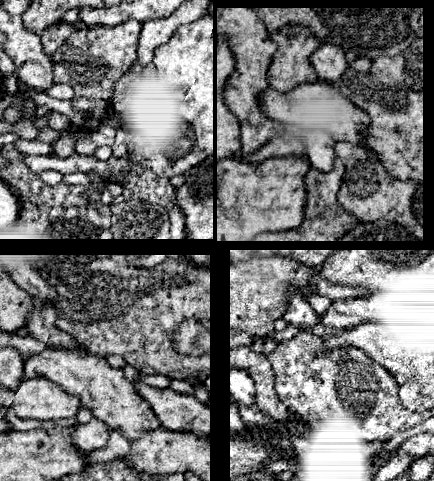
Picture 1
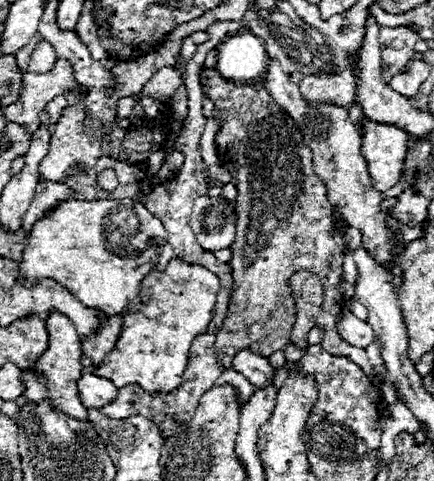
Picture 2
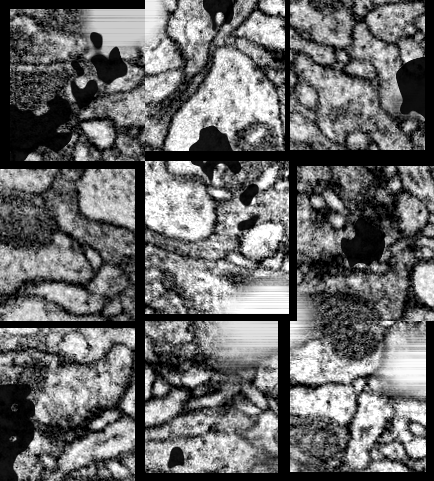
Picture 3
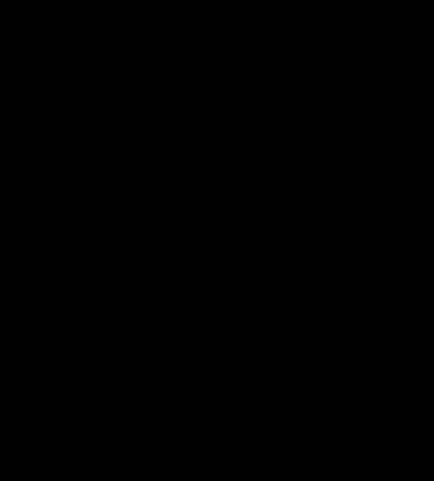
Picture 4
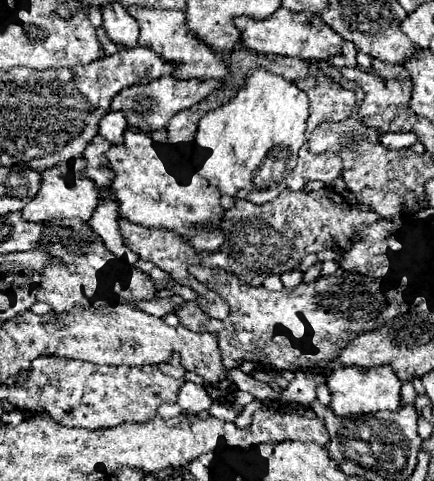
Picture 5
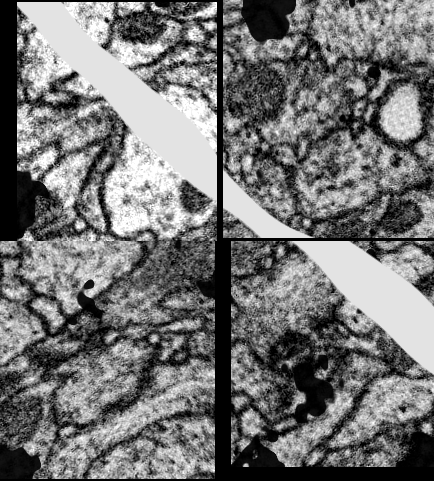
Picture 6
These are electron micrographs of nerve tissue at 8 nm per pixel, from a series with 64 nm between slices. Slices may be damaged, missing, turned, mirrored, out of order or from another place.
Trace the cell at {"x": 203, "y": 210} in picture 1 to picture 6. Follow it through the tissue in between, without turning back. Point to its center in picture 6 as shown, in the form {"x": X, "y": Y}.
{"x": 77, "y": 267}

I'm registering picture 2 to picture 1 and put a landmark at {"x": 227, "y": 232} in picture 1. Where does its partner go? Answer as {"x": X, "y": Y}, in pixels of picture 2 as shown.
{"x": 195, "y": 313}

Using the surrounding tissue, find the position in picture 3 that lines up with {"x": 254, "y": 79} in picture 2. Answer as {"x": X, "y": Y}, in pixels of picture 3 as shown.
{"x": 412, "y": 297}

